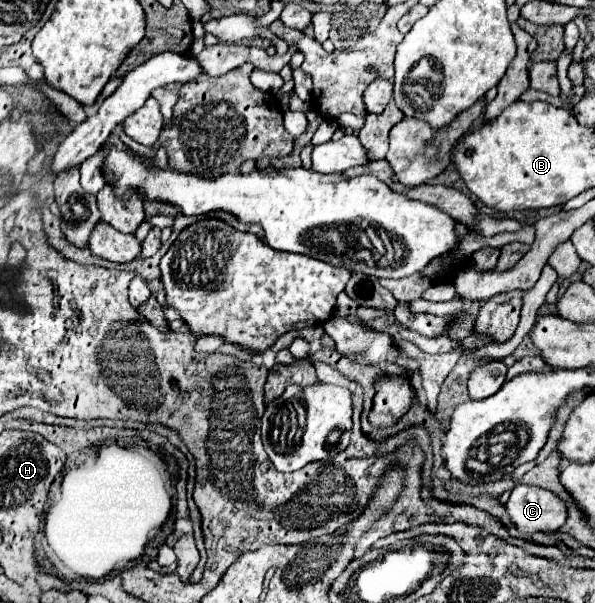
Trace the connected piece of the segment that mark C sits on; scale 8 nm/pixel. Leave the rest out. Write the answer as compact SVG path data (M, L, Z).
M518 484L508 502L506 512L510 522L524 534L554 532L566 520L566 506L548 490Z

